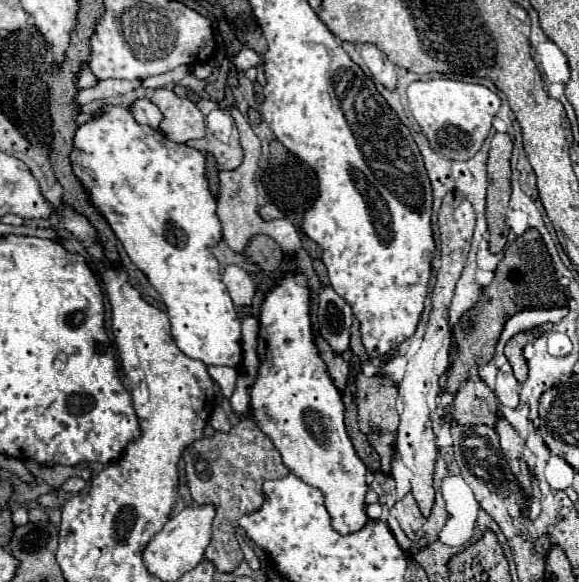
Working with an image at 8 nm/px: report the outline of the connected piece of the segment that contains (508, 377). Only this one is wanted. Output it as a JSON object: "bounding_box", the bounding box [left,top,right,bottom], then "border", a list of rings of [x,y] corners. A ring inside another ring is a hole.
{"bounding_box":[495,362,519,408],"border":[[[505,362],[501,368],[499,368],[499,374],[497,374],[497,384],[495,384],[495,394],[499,398],[499,402],[503,406],[509,406],[509,408],[517,408],[519,406],[519,382],[515,380],[513,376],[513,370],[511,370],[511,364]]]}

